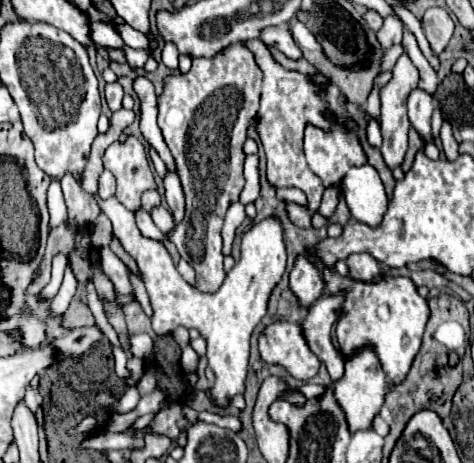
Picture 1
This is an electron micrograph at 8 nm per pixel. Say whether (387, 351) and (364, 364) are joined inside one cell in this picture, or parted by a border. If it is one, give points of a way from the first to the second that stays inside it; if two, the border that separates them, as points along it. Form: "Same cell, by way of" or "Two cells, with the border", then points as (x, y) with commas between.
Two cells, with the border (357, 352), (364, 346), (373, 346), (377, 354), (377, 359), (380, 359), (381, 367), (384, 369), (385, 377), (388, 379), (388, 382), (390, 384)

